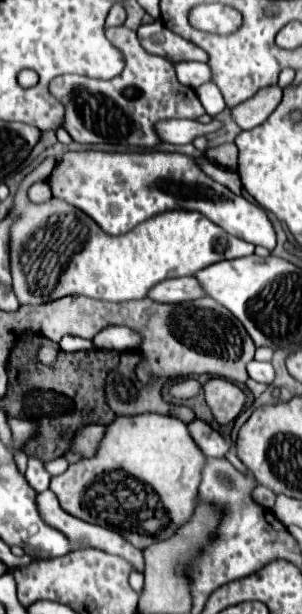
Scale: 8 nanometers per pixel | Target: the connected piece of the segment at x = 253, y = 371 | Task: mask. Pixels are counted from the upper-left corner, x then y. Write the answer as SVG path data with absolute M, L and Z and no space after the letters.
M252 360L248 364L248 374L250 374L252 380L262 382L262 384L272 384L274 378L276 378L272 364L270 362L258 362L258 360Z

